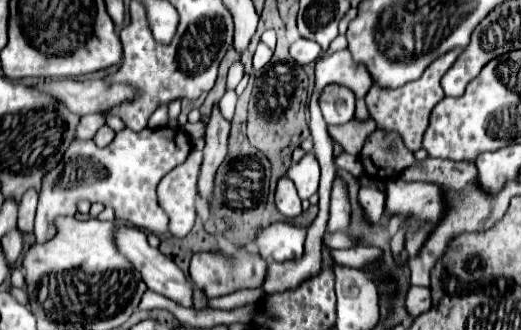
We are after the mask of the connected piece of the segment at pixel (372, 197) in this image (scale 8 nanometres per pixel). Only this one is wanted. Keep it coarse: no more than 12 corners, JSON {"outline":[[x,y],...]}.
{"outline":[[379,178],[359,190],[367,218],[377,224],[385,212],[385,192]]}

